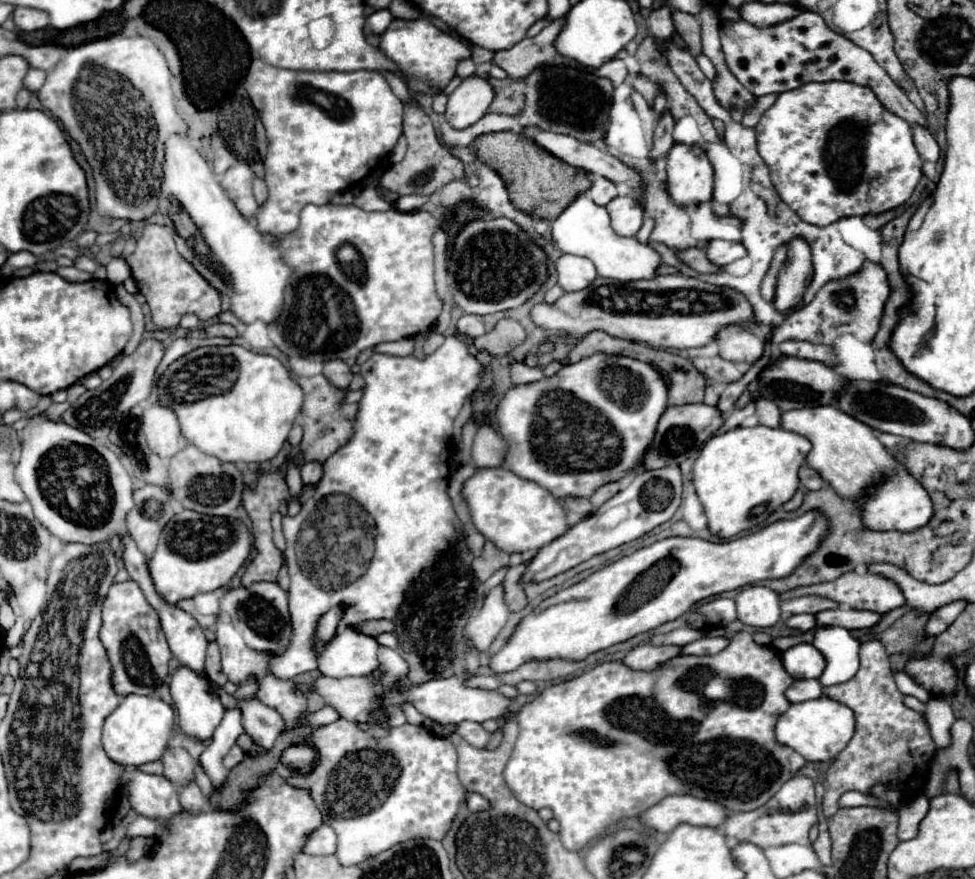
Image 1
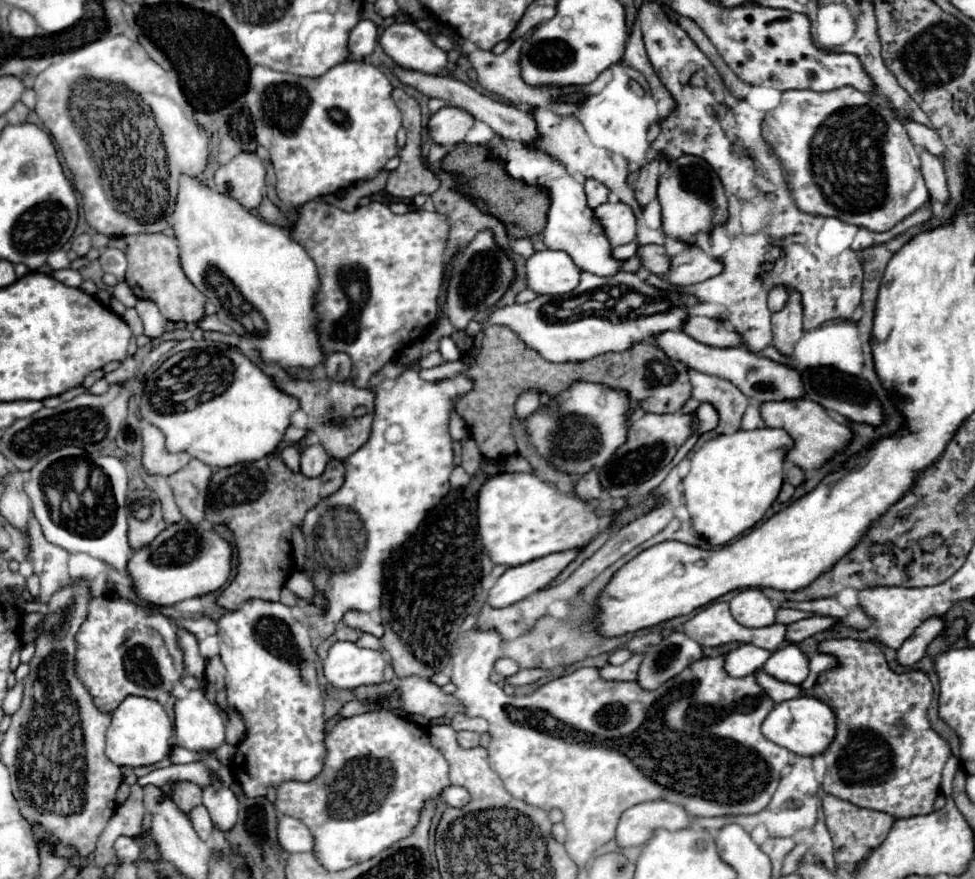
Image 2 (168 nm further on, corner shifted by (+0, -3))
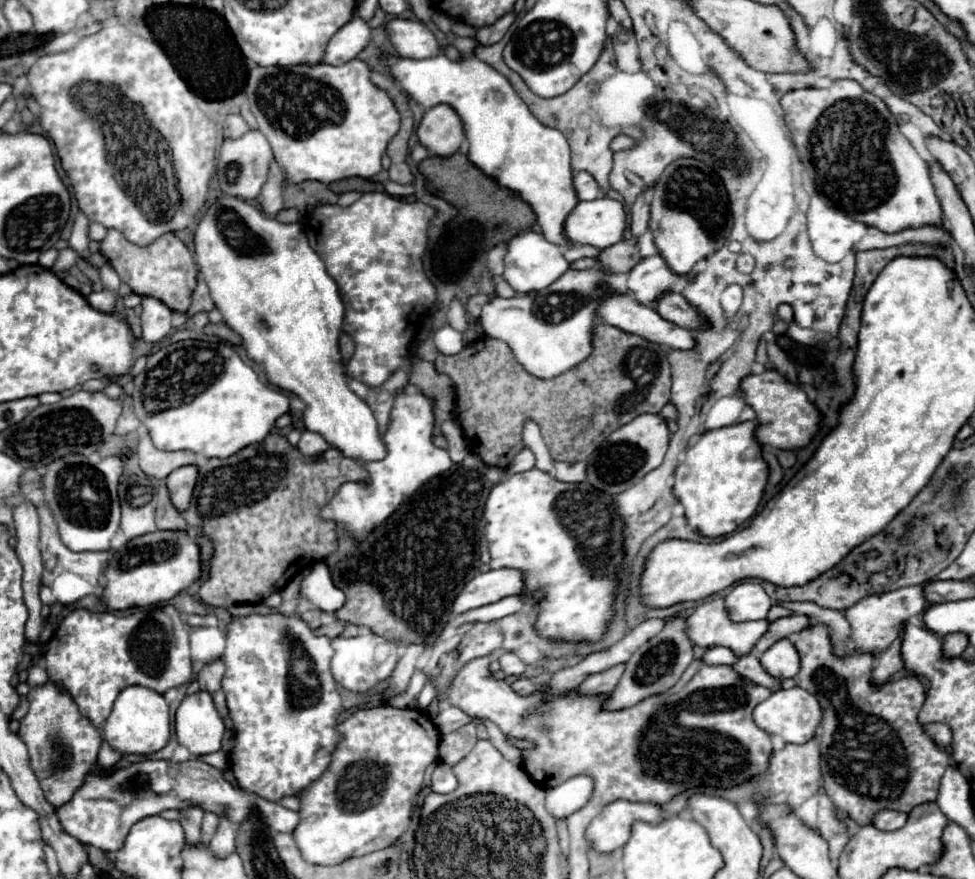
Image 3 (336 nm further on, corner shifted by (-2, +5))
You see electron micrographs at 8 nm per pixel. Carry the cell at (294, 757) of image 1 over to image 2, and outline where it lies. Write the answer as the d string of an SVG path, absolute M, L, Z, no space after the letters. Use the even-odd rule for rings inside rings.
M249 599L239 609L227 611L217 621L217 637L221 641L221 661L227 669L227 703L237 709L245 721L247 737L237 745L231 771L241 783L247 797L261 797L269 785L283 781L311 781L319 775L325 759L325 717L323 697L315 671L315 649L309 629L291 615L291 607L265 599Z

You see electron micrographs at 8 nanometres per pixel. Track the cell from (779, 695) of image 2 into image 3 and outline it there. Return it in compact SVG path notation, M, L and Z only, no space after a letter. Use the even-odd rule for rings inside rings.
M751 653L741 655L741 657L731 665L731 669L735 669L735 671L737 671L739 675L743 675L745 679L751 679L753 683L763 685L763 687L767 687L767 689L771 689L771 691L781 689L781 687L779 687L779 681L773 679L773 677L761 667L759 659L757 659L755 655L751 655Z

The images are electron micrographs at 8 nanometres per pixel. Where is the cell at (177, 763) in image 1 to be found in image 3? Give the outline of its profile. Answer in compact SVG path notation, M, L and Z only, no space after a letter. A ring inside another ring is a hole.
M187 807L181 811L181 825L185 829L185 835L187 835L187 841L191 845L195 843L201 843L201 837L199 837L199 831L201 831L201 819L203 819L203 809L201 807Z

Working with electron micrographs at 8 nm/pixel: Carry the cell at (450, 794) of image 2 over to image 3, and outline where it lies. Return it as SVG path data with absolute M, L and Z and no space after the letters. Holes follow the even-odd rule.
M437 763L433 775L431 775L431 791L435 793L451 793L457 787L457 779L455 773L449 765L445 763Z

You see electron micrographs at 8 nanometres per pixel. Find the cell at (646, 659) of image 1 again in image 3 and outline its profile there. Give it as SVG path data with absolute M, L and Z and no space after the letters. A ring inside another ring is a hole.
M617 665L617 667L611 667L603 673L595 673L595 675L589 675L579 687L577 687L577 693L579 695L603 695L603 693L611 693L613 687L617 685L621 673L623 673L625 665Z

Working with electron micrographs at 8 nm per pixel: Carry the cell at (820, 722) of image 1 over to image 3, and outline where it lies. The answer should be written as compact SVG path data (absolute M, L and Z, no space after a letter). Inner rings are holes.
M801 687L779 689L755 707L753 719L757 727L767 731L769 735L779 735L785 743L807 743L815 735L815 727L821 721L821 707L819 701Z

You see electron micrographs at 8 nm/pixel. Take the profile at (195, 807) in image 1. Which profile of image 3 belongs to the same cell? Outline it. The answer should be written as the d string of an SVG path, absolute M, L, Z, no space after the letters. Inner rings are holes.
M205 813L205 817L203 817L203 829L201 829L201 837L203 837L201 841L203 843L211 841L211 835L215 833L217 825L219 825L219 817L215 813Z

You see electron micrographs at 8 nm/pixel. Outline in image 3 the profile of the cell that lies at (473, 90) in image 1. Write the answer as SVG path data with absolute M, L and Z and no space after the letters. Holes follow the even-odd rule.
M449 105L431 107L417 127L419 143L437 157L451 157L465 139L463 123Z

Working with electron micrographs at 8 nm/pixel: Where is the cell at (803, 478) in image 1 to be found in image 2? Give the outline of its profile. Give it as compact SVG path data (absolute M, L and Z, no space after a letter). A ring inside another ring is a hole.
M795 465L787 467L785 477L787 477L787 481L789 481L793 487L799 487L801 483L805 483L805 475L803 475L803 471L801 471L799 467L795 467Z

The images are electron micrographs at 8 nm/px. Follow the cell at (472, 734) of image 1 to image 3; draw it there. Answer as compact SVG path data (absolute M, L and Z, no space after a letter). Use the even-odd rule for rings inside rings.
M469 723L441 737L439 759L447 765L455 765L459 763L459 759L463 759L471 751L471 747L475 747L475 743L477 743L477 727Z

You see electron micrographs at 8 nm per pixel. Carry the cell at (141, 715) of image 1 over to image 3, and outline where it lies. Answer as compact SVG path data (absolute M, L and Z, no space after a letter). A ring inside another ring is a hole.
M127 687L119 693L113 703L111 715L105 721L103 731L107 729L107 743L121 751L121 753L137 753L137 755L151 755L163 749L171 735L169 725L169 705L165 703L163 695L147 689L147 687Z

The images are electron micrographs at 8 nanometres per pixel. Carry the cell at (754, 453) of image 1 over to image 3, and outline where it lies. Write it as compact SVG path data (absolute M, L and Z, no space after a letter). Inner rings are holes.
M743 421L703 433L675 469L673 493L685 507L687 523L705 537L729 535L757 511L769 469L761 457L755 427L755 421Z

